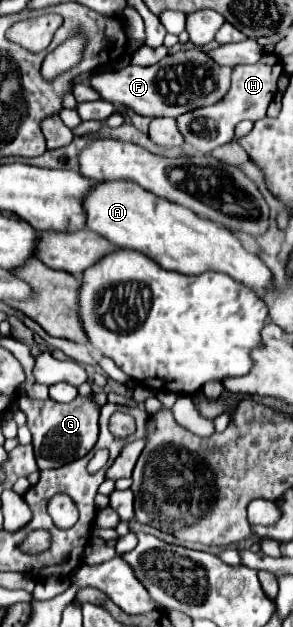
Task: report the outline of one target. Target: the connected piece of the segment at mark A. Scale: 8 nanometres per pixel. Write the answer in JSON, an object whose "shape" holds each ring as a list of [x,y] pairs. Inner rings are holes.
{"shape":[[[108,181],[108,183],[92,185],[92,193],[88,193],[88,199],[84,199],[84,213],[88,217],[90,231],[100,233],[102,237],[108,237],[108,241],[112,241],[114,245],[142,251],[164,269],[186,273],[186,275],[200,275],[204,271],[228,273],[232,279],[246,283],[250,289],[254,289],[260,295],[264,293],[264,287],[270,285],[272,275],[266,269],[266,265],[254,253],[248,253],[228,229],[218,227],[214,221],[200,219],[190,209],[172,205],[172,201],[152,197],[152,193],[148,193],[146,189],[140,189],[140,185],[136,185],[134,181]]]}

